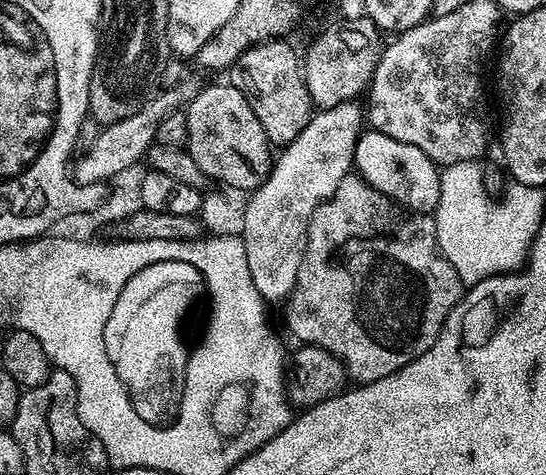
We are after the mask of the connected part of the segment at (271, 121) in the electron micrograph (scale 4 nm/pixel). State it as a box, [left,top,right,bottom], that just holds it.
[228,39,316,147]

